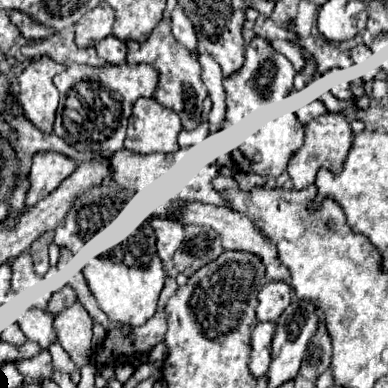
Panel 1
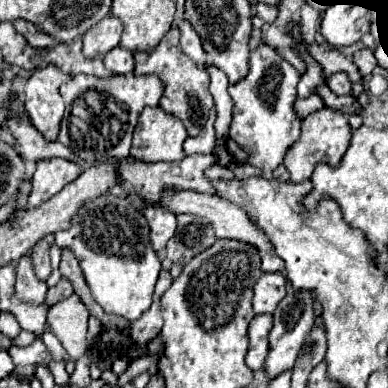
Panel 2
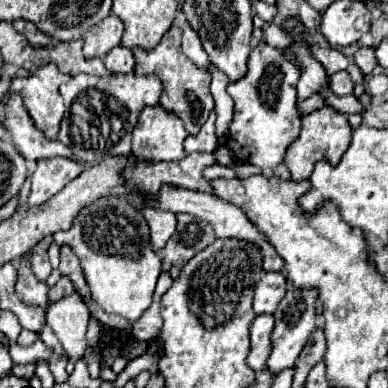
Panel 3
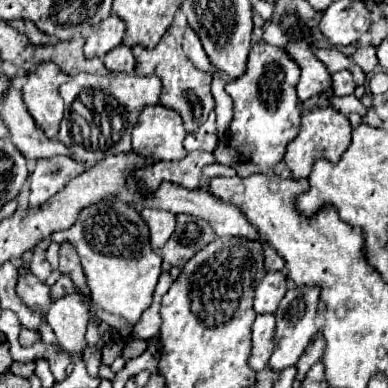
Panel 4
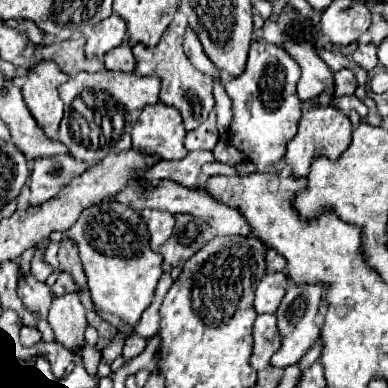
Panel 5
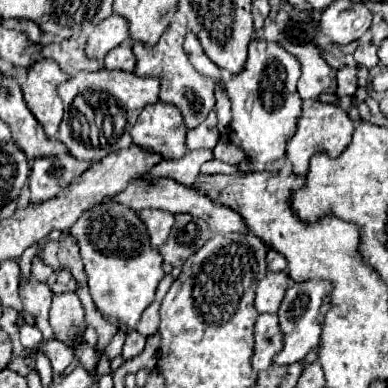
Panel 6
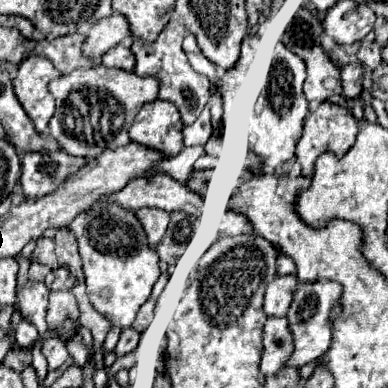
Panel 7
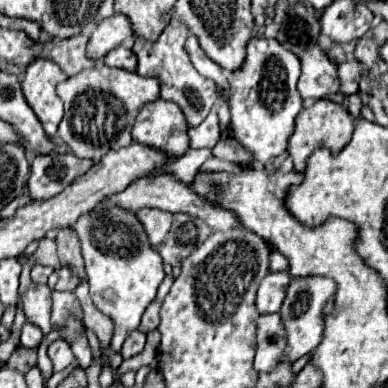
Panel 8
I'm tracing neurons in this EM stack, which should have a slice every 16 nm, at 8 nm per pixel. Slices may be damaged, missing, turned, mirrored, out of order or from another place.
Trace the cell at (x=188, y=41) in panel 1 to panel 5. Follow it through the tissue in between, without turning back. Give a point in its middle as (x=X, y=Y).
(x=192, y=44)

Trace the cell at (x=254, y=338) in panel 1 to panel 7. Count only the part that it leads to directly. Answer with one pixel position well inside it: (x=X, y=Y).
(x=278, y=339)

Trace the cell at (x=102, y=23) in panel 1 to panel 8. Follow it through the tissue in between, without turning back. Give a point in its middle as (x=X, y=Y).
(x=111, y=34)

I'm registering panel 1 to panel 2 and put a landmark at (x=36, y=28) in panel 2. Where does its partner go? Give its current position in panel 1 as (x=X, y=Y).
(x=30, y=18)

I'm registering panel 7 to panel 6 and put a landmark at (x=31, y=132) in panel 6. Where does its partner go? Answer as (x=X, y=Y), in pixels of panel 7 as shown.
(x=21, y=128)

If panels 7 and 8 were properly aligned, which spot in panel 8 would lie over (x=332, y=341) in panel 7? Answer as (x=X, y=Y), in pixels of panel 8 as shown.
(x=322, y=337)

